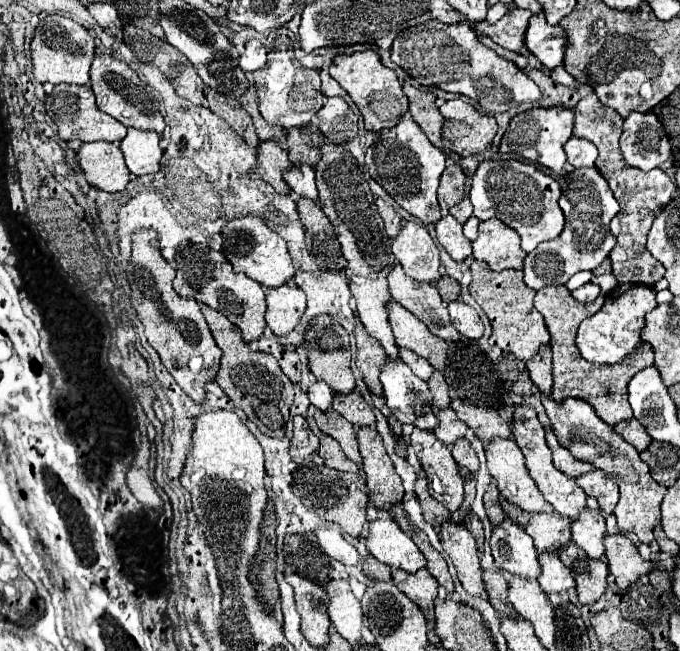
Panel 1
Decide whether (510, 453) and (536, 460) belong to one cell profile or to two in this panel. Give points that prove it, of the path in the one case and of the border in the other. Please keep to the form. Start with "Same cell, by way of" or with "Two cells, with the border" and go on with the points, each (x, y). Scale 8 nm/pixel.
Two cells, with the border (514, 440), (525, 456), (525, 463), (531, 477), (535, 480), (545, 501), (553, 506), (554, 512)

